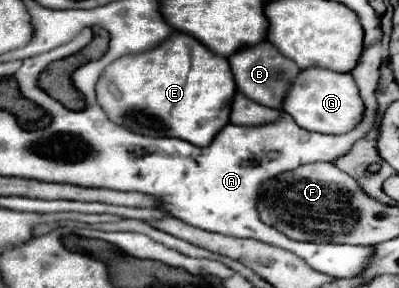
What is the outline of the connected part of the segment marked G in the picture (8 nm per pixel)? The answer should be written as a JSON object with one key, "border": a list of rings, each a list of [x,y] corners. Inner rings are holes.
{"border":[[[304,69],[294,85],[288,89],[284,111],[290,113],[290,117],[308,131],[318,129],[334,129],[334,131],[318,131],[318,133],[330,133],[330,135],[342,135],[354,129],[358,121],[362,121],[364,113],[364,101],[358,93],[358,85],[354,83],[350,73],[336,73],[330,69]]]}

